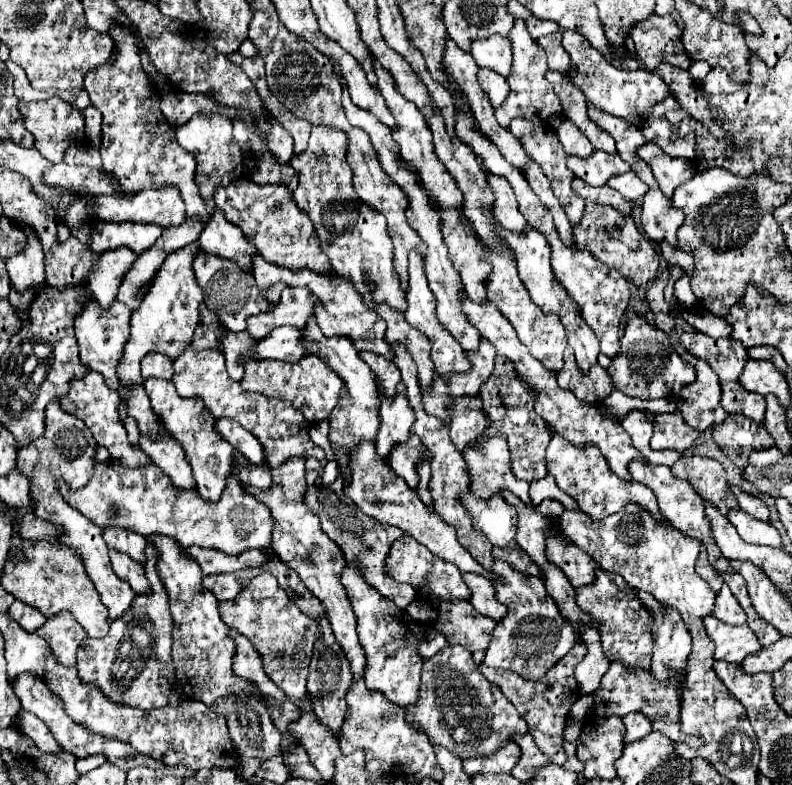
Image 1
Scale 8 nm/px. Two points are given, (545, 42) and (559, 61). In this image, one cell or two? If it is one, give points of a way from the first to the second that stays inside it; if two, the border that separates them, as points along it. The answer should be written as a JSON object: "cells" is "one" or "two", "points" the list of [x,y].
{"cells":"one","points":[[556,50]]}

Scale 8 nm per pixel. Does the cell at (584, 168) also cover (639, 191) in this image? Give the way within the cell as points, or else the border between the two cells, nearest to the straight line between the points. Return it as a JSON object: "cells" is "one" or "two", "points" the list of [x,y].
{"cells":"two","points":[[607,186],[608,181],[611,180],[611,178],[617,177],[618,175],[623,175],[624,173],[626,173],[626,171],[631,170]]}

